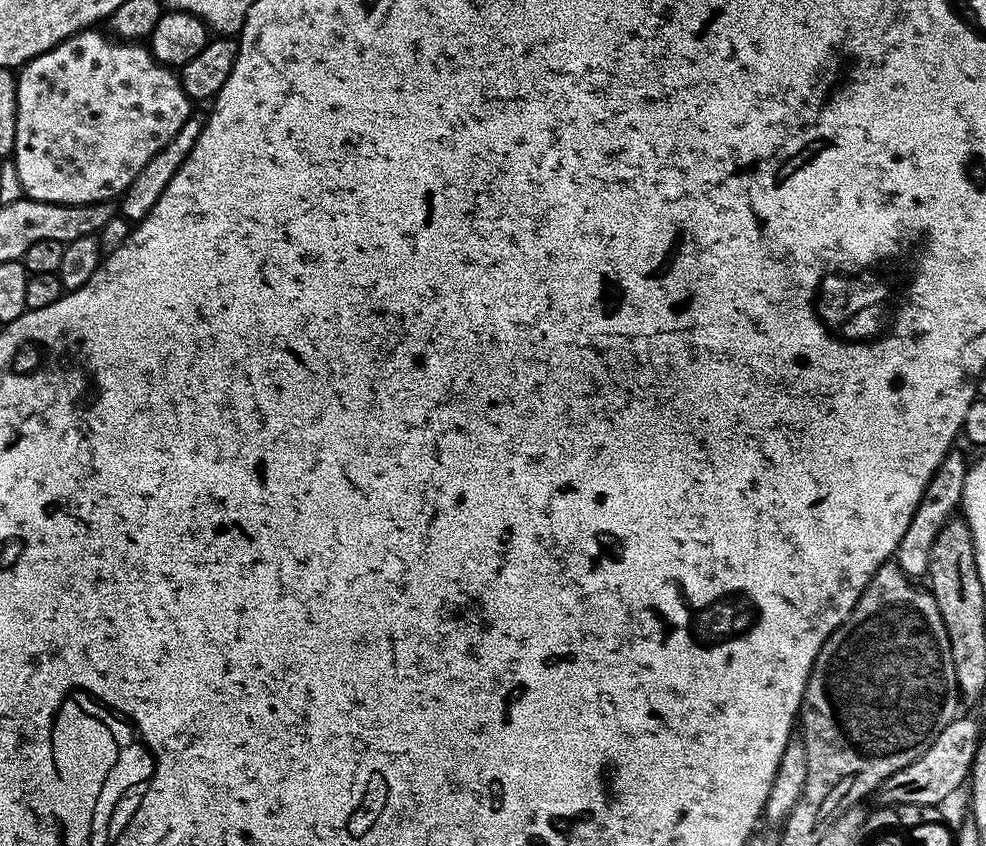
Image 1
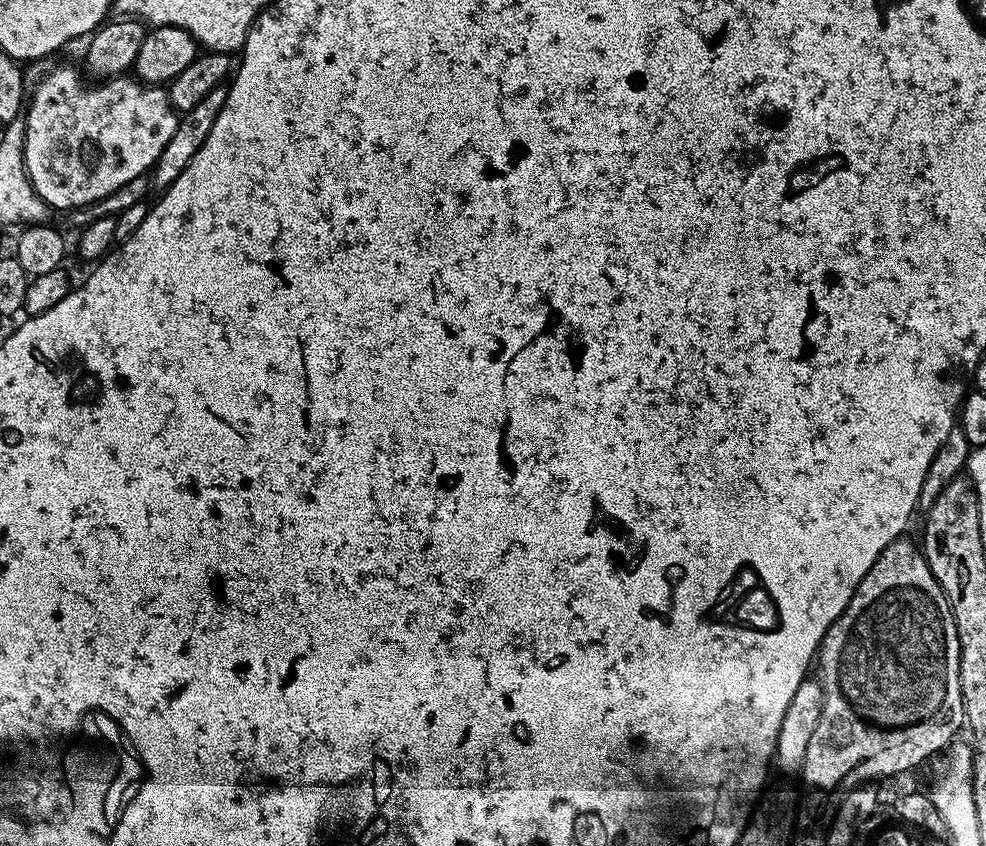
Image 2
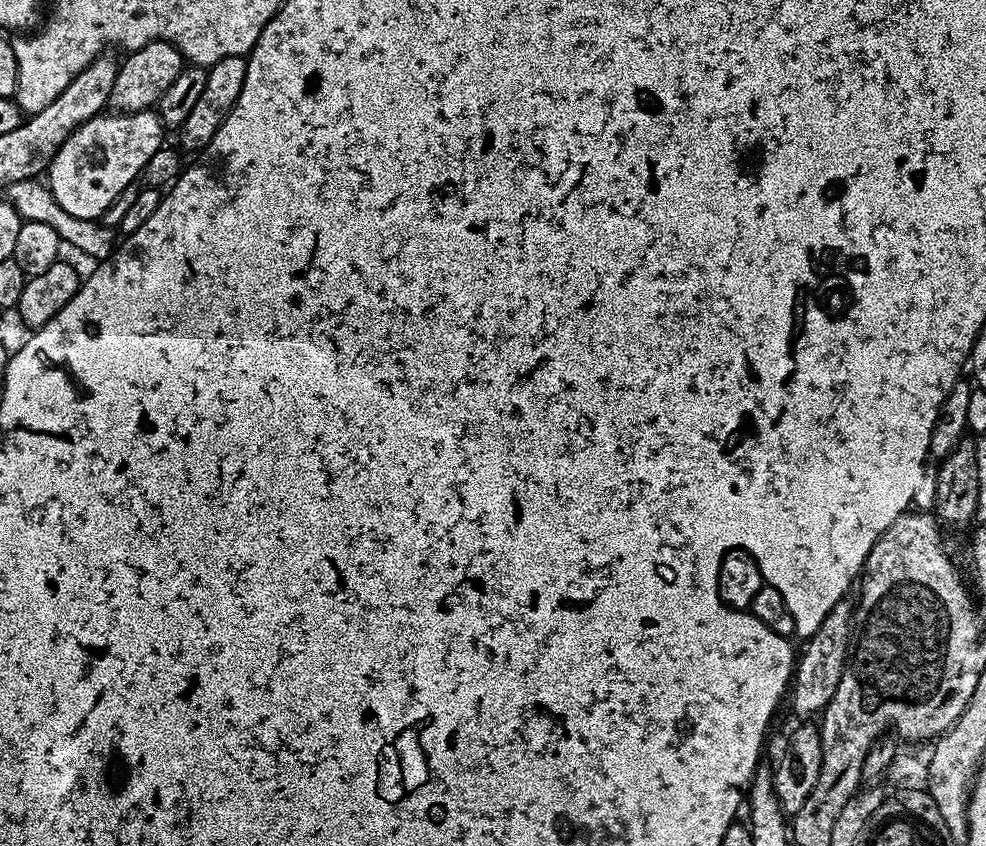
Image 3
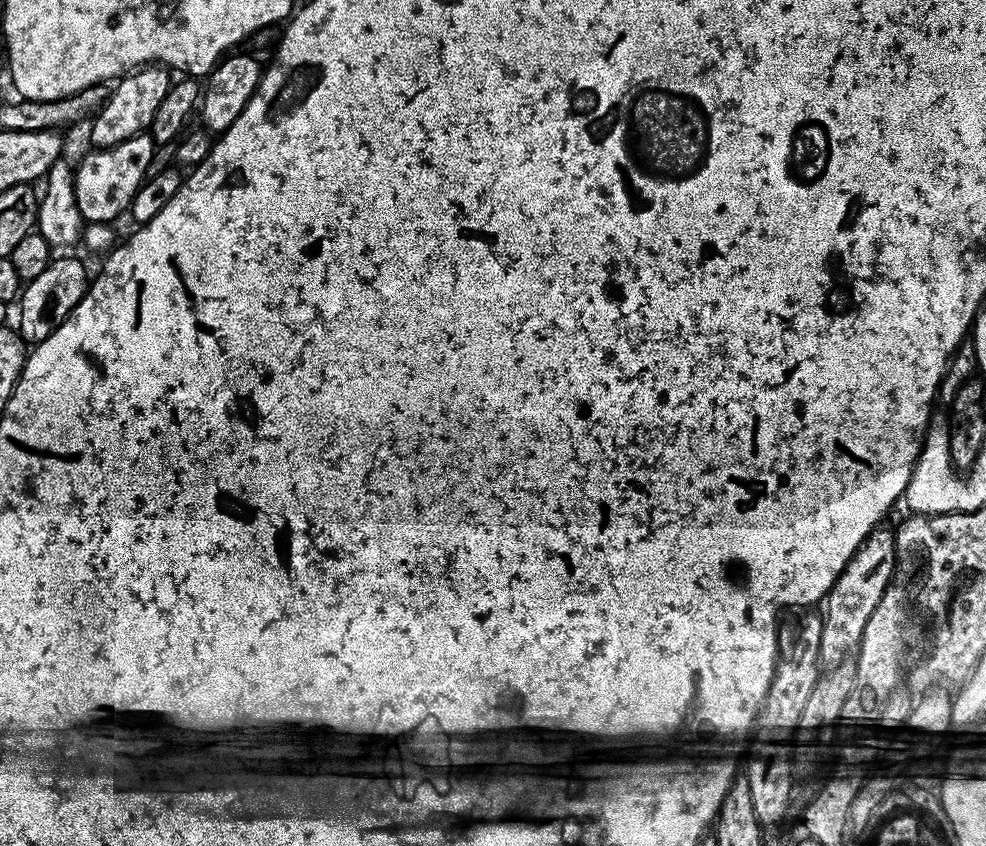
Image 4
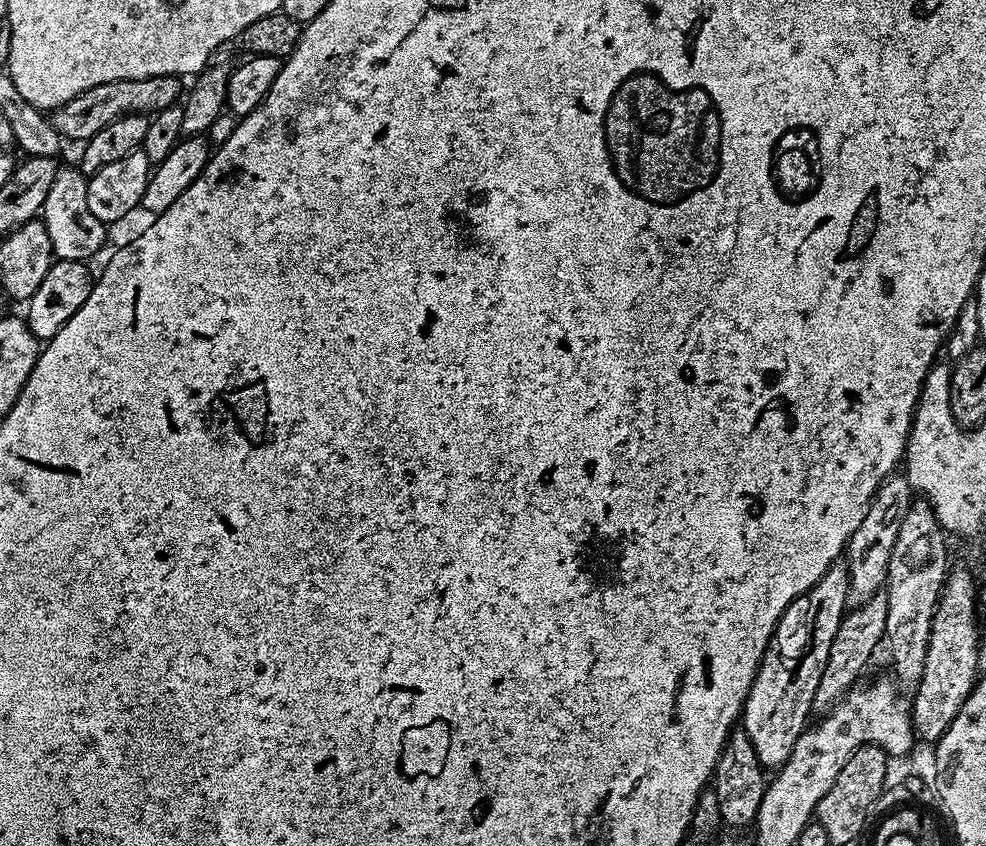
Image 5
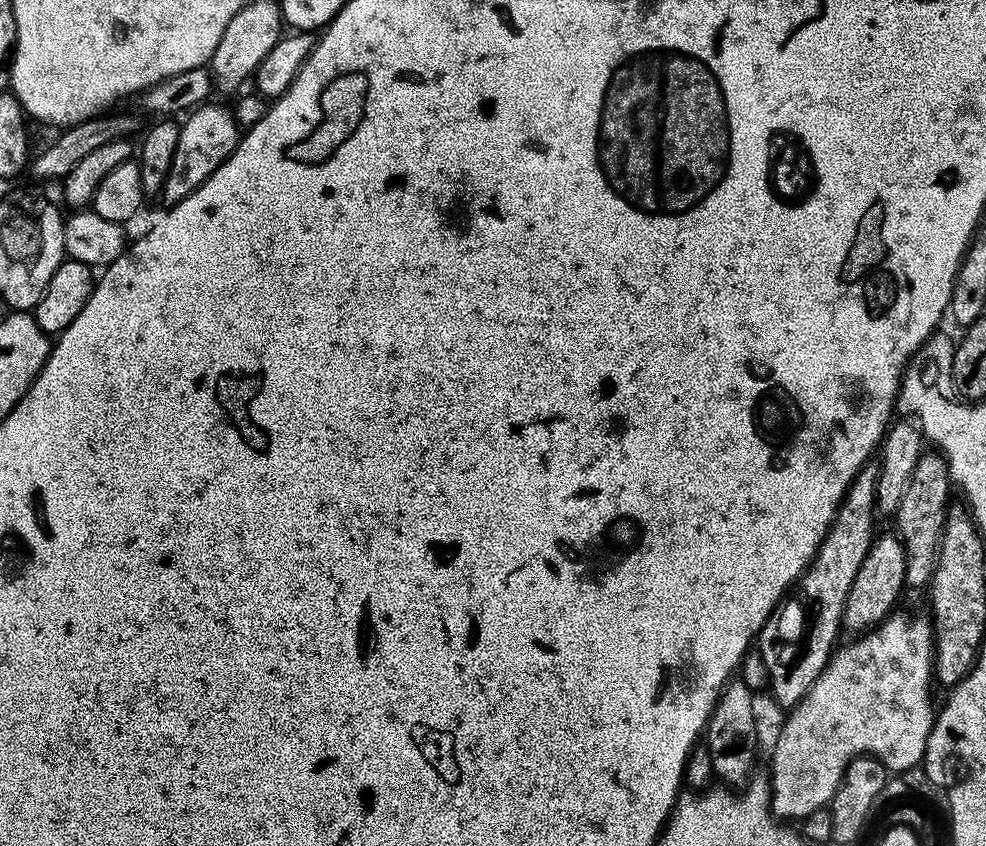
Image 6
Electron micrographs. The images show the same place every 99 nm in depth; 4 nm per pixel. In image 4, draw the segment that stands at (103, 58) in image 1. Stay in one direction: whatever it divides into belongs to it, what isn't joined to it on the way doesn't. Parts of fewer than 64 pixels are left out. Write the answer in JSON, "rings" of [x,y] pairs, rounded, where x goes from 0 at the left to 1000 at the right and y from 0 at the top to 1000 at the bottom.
{"rings":[[[143,158],[120,168],[120,173],[115,175],[90,178],[90,184],[83,186],[81,195],[78,193],[75,199],[75,229],[84,259],[89,262],[109,265],[116,261],[117,255],[122,255],[125,251],[127,254],[133,247],[138,227],[155,197],[153,196],[154,180],[156,184],[153,160]]]}

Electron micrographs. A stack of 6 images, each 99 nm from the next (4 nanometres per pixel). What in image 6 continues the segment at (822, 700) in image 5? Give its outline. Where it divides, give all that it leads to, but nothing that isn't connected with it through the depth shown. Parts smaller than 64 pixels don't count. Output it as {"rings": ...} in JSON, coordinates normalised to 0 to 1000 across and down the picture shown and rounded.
{"rings":[[[889,632],[881,645],[877,660],[874,661],[870,678],[867,680],[865,691],[862,693],[861,704],[857,709],[854,741],[857,748],[860,746],[864,747],[860,749],[875,749],[894,738],[910,717],[909,708],[912,707],[913,699],[918,699],[919,655],[917,644],[913,642],[912,632],[904,632]]]}

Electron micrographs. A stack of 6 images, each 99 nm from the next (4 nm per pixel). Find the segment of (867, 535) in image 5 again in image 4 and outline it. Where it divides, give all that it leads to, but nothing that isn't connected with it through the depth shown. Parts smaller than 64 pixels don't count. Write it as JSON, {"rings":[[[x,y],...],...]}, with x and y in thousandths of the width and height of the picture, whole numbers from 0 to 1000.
{"rings":[[[885,625],[875,638],[837,706],[831,784],[839,791],[852,786],[871,765],[878,738],[907,683],[907,664],[911,660],[908,628],[895,625]]]}

